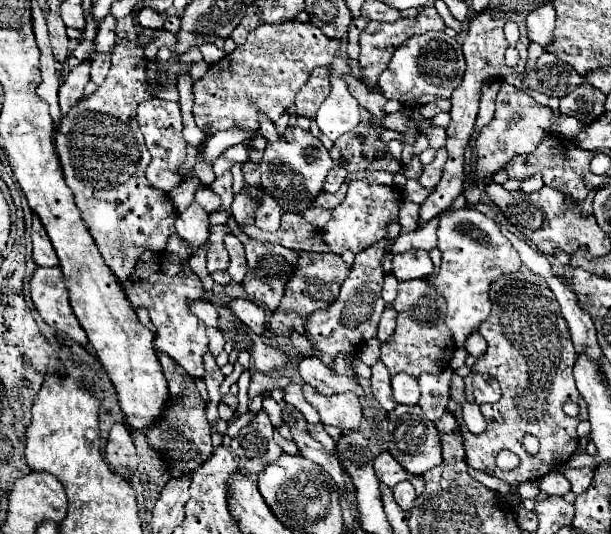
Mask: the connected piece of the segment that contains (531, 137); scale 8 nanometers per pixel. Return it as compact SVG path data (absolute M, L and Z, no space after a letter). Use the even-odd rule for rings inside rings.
M501 83L501 91L497 95L497 111L489 125L485 125L475 137L475 155L477 161L473 165L471 179L477 183L479 179L487 179L493 173L501 171L515 155L529 155L537 149L537 145L551 135L553 111L535 103L523 89L517 89L509 83Z

